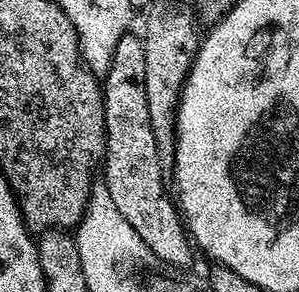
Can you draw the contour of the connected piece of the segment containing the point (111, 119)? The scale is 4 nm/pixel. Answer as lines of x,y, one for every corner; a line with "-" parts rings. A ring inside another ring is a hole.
128,32
120,36
120,44
116,44
116,52
112,52
110,67
106,69
100,85
106,128
104,185
108,188
108,196
112,196
116,212
120,212
120,216
132,224
157,261
159,258
170,266
186,266
193,260
196,250
167,185
165,188
162,184
164,170
158,163
152,120
148,120
148,95
144,89
144,44
139,35

